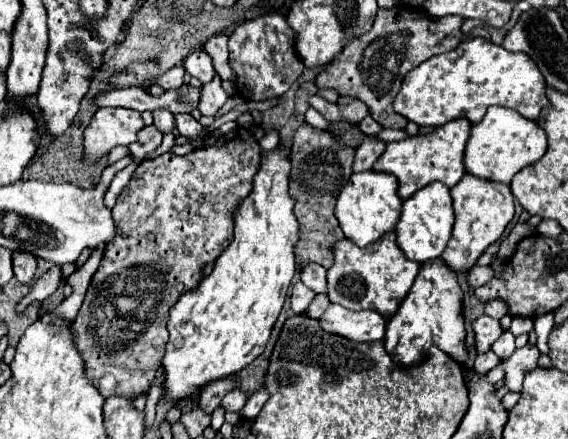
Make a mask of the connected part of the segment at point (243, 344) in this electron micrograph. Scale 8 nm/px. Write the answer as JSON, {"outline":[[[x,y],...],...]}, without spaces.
{"outline":[[[279,143],[271,151],[261,153],[261,167],[253,177],[253,191],[237,203],[233,211],[235,237],[229,247],[217,257],[211,275],[203,277],[197,289],[183,293],[171,309],[169,317],[169,343],[163,357],[165,369],[165,395],[171,401],[181,401],[187,397],[197,397],[199,389],[215,379],[227,377],[245,369],[255,357],[259,357],[269,341],[271,327],[277,321],[281,307],[285,303],[285,293],[297,271],[295,247],[299,243],[299,221],[293,213],[295,199],[289,195],[289,175],[291,159],[289,149]]]}

